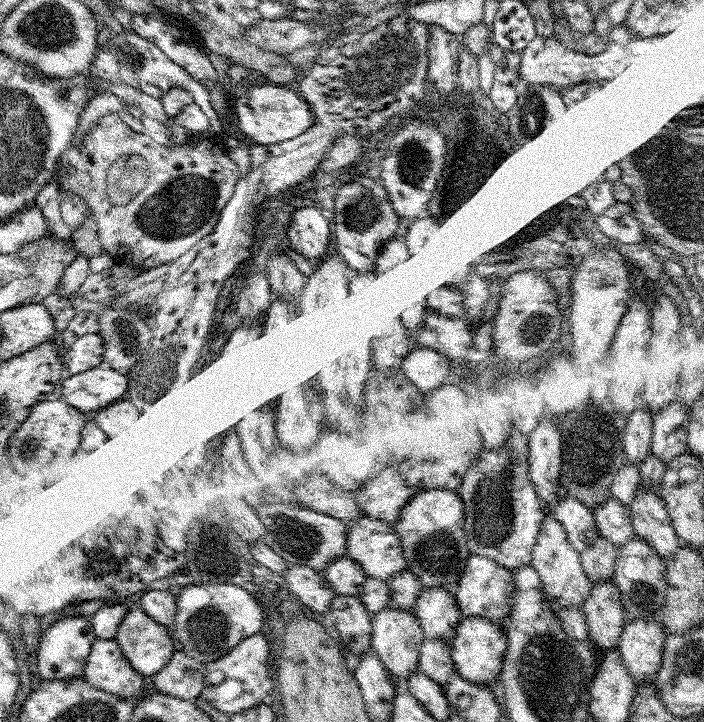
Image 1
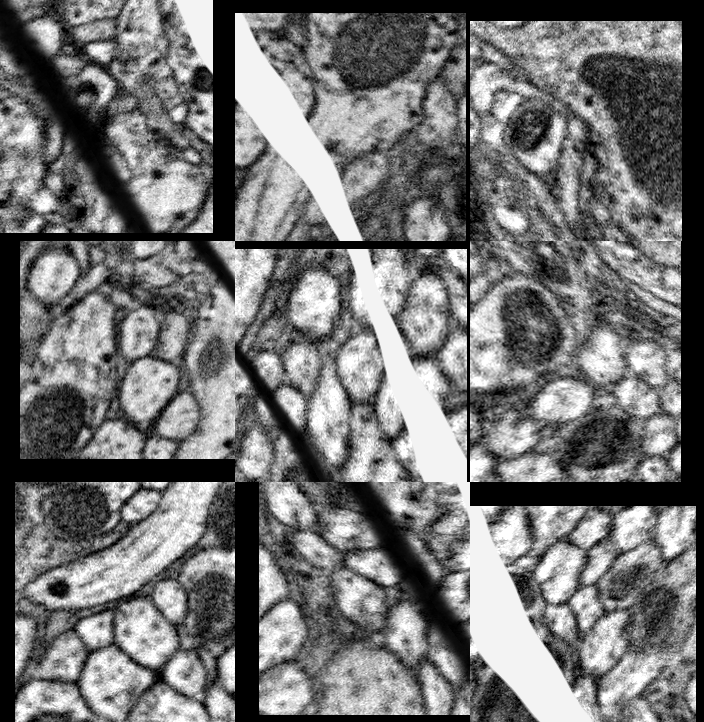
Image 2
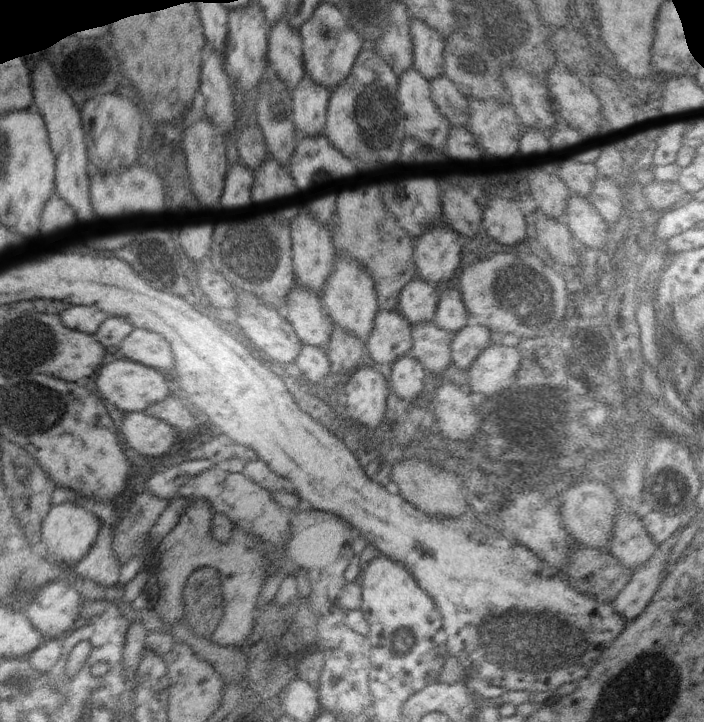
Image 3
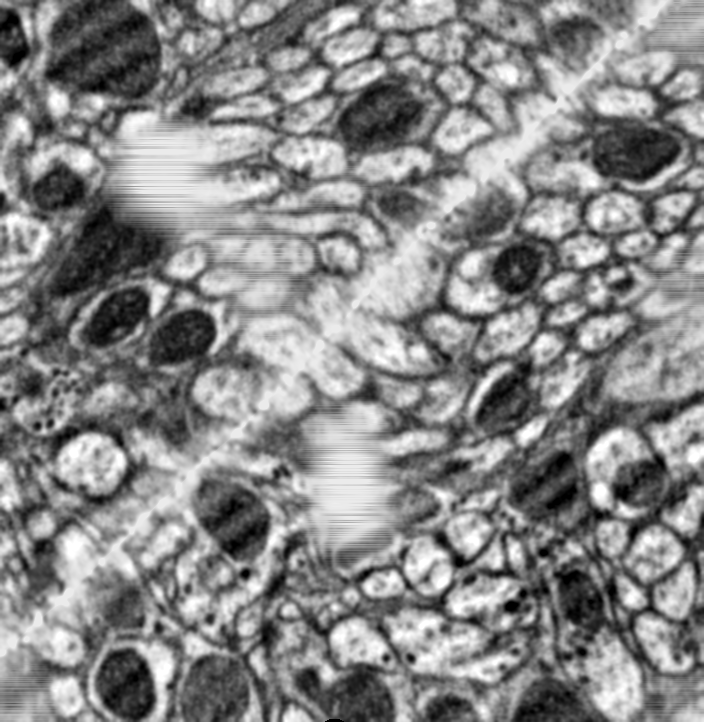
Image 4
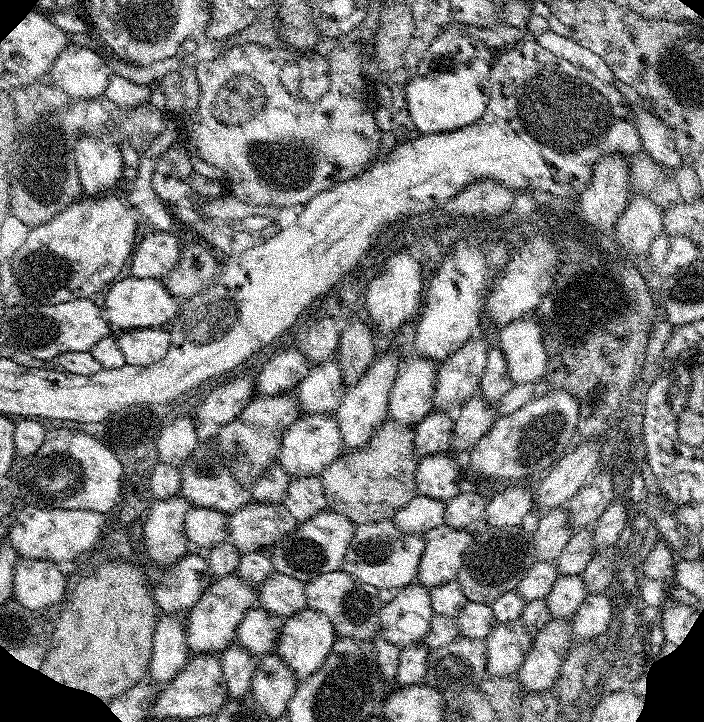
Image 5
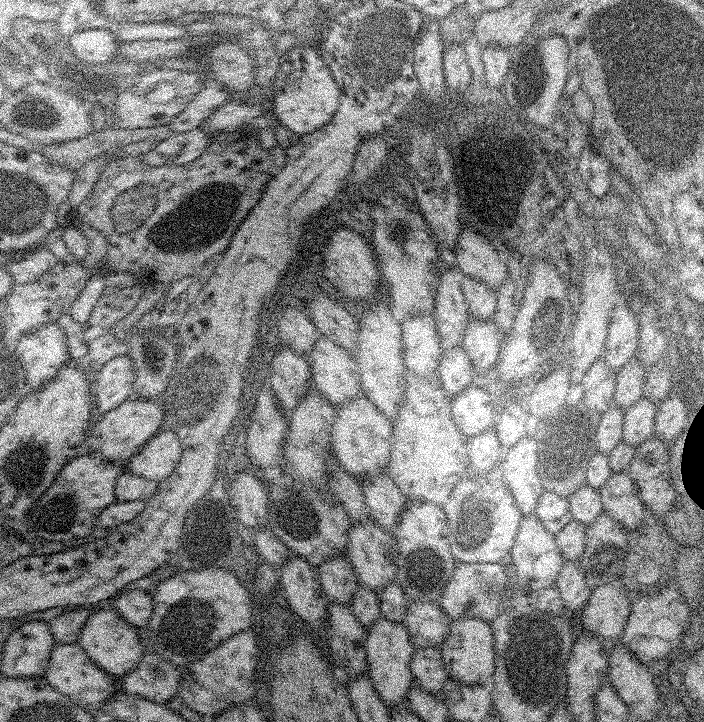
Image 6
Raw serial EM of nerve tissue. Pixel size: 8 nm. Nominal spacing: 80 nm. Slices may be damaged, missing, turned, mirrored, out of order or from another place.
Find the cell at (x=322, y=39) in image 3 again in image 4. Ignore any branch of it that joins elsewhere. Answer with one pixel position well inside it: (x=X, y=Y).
(x=613, y=212)

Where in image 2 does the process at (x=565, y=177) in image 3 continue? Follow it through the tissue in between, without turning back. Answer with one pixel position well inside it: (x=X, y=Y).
(x=675, y=400)

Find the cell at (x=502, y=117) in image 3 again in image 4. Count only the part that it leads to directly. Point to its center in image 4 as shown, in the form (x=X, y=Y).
(x=457, y=80)

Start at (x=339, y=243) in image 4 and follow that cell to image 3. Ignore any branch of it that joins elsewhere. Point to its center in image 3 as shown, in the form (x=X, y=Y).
(x=438, y=253)

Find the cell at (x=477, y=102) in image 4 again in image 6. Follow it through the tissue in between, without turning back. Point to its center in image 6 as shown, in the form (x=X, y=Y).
(x=572, y=539)

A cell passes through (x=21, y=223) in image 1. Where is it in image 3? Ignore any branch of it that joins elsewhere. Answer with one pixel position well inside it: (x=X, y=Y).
(x=100, y=564)

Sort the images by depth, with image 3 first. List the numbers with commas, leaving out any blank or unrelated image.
3, 2, 5, 6, 1, 4

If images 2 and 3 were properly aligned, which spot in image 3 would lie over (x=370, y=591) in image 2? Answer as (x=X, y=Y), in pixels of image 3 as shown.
(x=220, y=182)

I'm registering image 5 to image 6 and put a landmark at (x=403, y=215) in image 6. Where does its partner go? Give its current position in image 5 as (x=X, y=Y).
(x=483, y=254)

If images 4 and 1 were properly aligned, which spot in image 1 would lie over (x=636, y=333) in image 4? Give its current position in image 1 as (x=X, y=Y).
(x=342, y=636)

